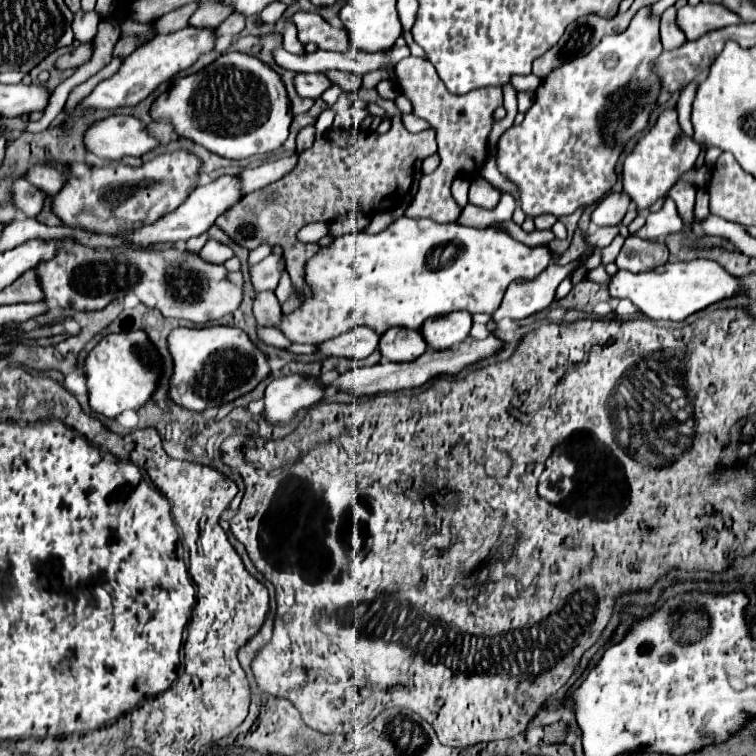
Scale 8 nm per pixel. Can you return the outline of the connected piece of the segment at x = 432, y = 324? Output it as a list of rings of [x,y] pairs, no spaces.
[[[451,312],[449,316],[439,316],[425,320],[421,334],[427,344],[435,350],[449,350],[451,346],[463,342],[471,332],[471,314],[469,312]]]

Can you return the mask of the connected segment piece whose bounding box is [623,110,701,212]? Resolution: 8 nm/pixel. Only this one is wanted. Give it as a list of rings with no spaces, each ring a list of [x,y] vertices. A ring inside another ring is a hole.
[[[665,110],[655,126],[637,142],[633,154],[629,154],[623,164],[623,188],[635,202],[637,210],[649,210],[659,198],[667,196],[677,180],[695,166],[699,152],[699,144],[683,134],[677,122],[677,112]]]

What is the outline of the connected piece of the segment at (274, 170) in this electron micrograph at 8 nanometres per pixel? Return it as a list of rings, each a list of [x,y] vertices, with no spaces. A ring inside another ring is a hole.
[[[297,154],[291,156],[291,158],[281,158],[281,160],[275,160],[275,162],[267,162],[259,168],[245,168],[239,174],[241,196],[251,194],[253,190],[259,190],[263,186],[269,186],[269,182],[275,182],[277,178],[281,178],[281,174],[289,172],[295,164],[297,164]]]

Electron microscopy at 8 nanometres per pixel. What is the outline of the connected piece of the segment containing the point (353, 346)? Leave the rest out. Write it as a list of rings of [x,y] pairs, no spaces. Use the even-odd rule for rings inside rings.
[[[357,326],[337,338],[319,344],[319,354],[325,356],[347,356],[353,360],[363,360],[377,350],[381,334],[373,332],[373,328]]]

